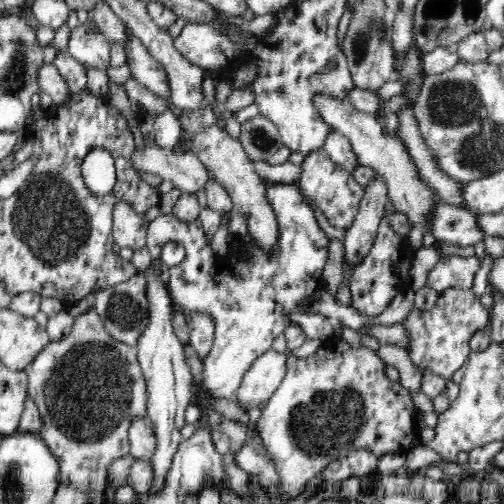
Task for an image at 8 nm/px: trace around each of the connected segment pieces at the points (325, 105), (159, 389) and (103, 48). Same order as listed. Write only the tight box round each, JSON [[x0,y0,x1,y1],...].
[[314,93,439,251],[135,262,195,503],[67,20,112,72]]

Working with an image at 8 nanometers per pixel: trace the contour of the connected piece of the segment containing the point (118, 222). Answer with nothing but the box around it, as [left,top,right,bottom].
[113,200,147,252]

